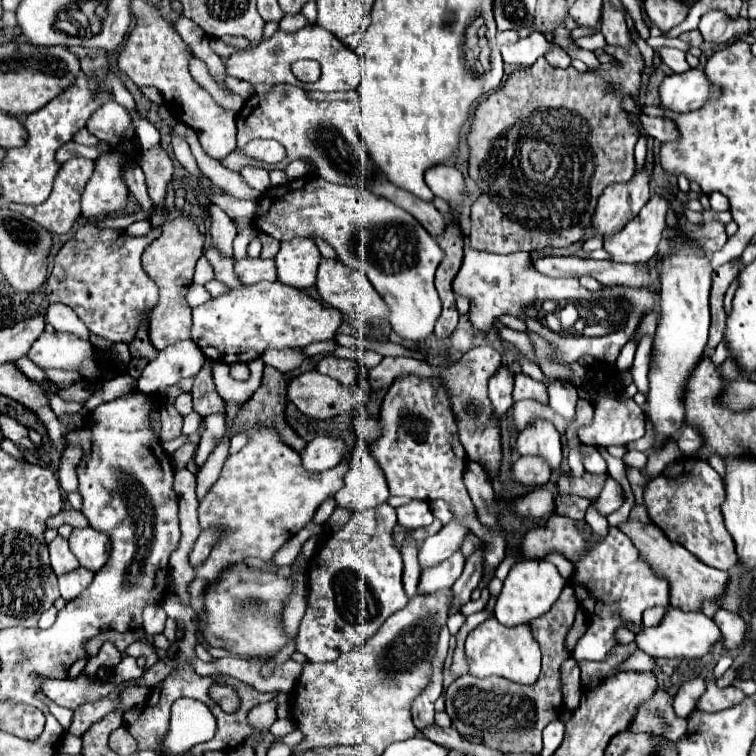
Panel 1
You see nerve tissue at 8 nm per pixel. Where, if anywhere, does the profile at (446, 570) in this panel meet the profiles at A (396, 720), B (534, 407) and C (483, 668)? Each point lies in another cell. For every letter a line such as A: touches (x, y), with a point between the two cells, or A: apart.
A: touches (435, 591)
B: apart
C: apart

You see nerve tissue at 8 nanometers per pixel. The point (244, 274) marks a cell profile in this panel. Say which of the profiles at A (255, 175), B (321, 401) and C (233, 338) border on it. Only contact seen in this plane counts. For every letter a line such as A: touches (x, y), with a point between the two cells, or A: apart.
A: apart
B: apart
C: touches (260, 282)

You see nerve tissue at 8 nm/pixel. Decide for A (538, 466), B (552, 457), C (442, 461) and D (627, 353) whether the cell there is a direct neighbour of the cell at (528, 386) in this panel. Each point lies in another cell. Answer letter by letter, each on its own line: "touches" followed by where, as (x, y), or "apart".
A: apart
B: apart
C: apart
D: apart

